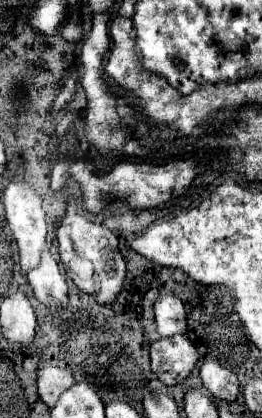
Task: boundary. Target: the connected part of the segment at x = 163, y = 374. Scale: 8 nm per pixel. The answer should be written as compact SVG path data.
M184 334L160 338L150 344L152 372L166 386L180 384L198 362L198 352Z

